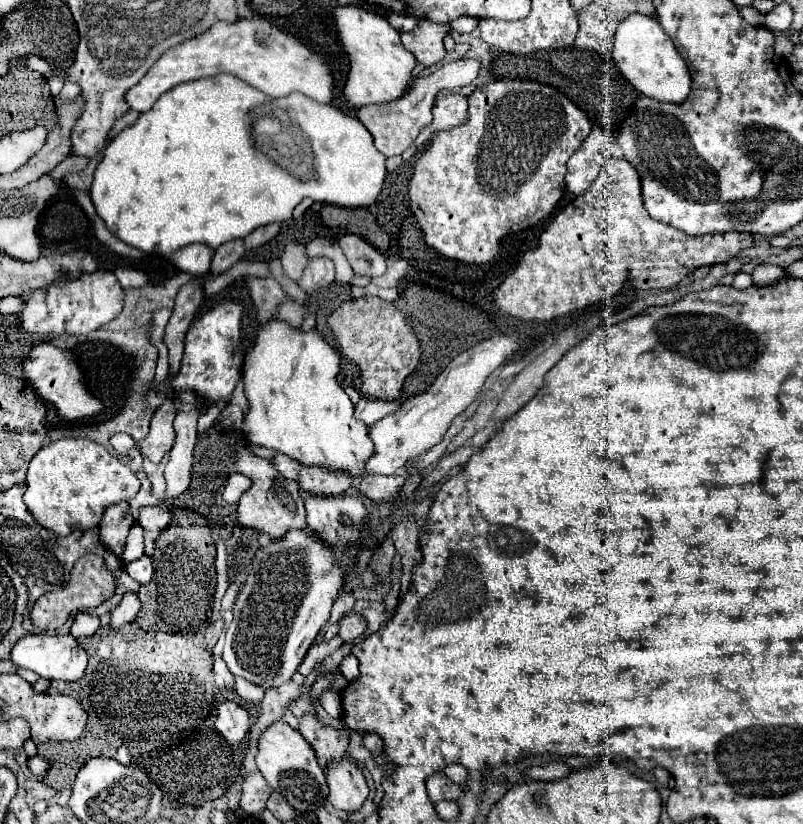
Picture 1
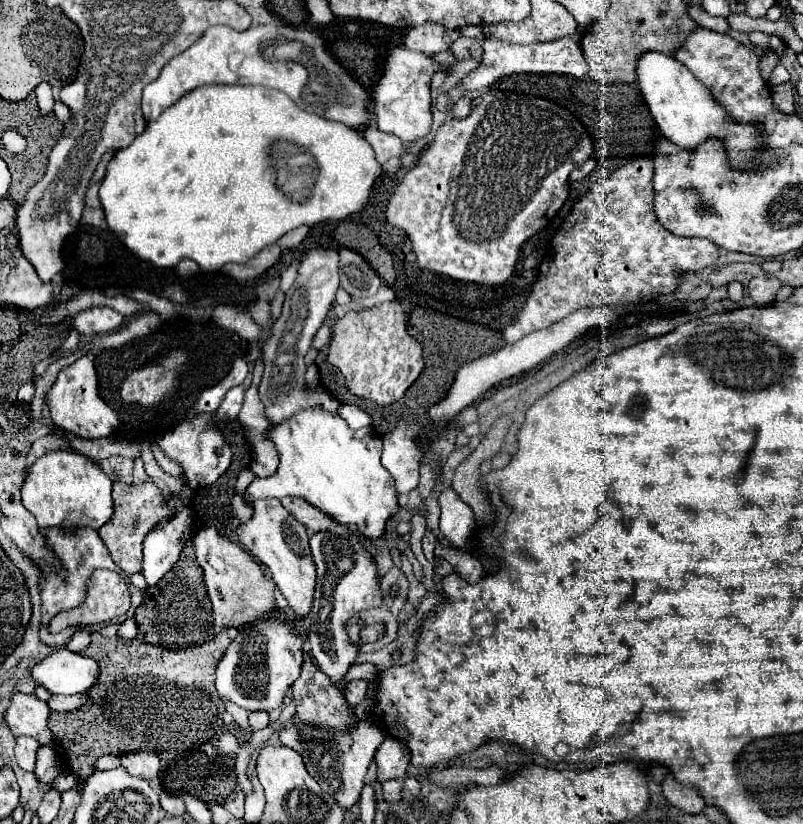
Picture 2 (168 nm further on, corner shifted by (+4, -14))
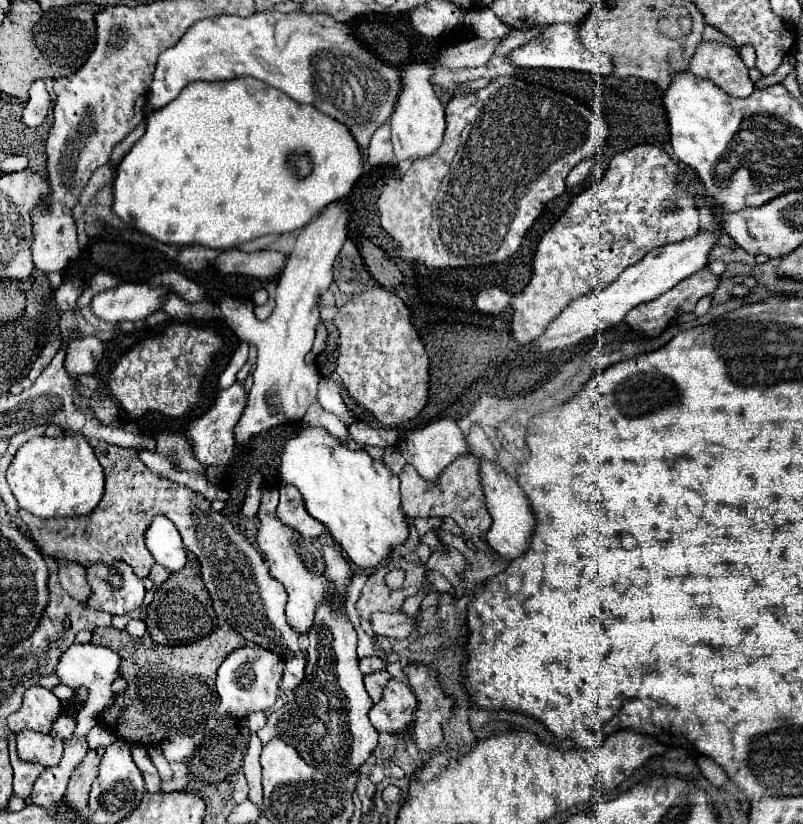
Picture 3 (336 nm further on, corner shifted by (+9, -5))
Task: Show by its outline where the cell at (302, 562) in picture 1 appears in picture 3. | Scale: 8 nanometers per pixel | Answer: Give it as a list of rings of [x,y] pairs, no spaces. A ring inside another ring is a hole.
[[[242,647],[236,649],[226,657],[226,661],[218,669],[218,695],[220,715],[232,715],[232,717],[248,717],[254,711],[266,711],[270,709],[278,699],[278,683],[282,679],[284,661],[262,647]]]

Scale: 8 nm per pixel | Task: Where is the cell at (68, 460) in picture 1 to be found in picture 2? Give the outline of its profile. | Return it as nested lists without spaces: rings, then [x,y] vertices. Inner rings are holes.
[[[57,450],[41,456],[27,472],[21,488],[23,506],[37,518],[39,528],[93,528],[99,530],[113,514],[113,482],[87,456],[71,450]]]

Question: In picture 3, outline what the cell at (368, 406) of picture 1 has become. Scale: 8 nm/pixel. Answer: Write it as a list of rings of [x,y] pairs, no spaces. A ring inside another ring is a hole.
[[[322,377],[318,383],[318,401],[326,411],[332,411],[334,415],[338,415],[338,419],[344,425],[352,425],[354,417],[350,413],[350,409],[346,407],[344,399],[340,397],[340,391],[336,389],[336,383],[328,377]]]

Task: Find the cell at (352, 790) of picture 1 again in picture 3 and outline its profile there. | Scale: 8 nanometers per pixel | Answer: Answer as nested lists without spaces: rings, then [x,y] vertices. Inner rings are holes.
[[[338,545],[320,547],[326,559],[326,579],[338,589],[342,603],[320,605],[316,613],[314,627],[310,629],[310,647],[308,647],[308,663],[306,675],[302,683],[294,691],[294,701],[276,709],[268,723],[258,731],[258,737],[266,745],[270,739],[278,737],[292,745],[304,761],[324,771],[330,777],[346,777],[354,773],[374,751],[378,743],[378,731],[372,727],[368,719],[368,711],[372,709],[372,699],[364,689],[364,675],[358,669],[356,657],[356,631],[348,621],[344,599],[346,587],[352,579],[350,563],[342,557]]]

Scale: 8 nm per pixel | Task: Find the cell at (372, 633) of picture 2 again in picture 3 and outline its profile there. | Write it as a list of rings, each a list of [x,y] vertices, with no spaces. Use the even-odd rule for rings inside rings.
[[[374,613],[372,615],[372,629],[376,635],[392,637],[392,639],[406,639],[416,629],[418,617],[410,617],[406,613]]]

